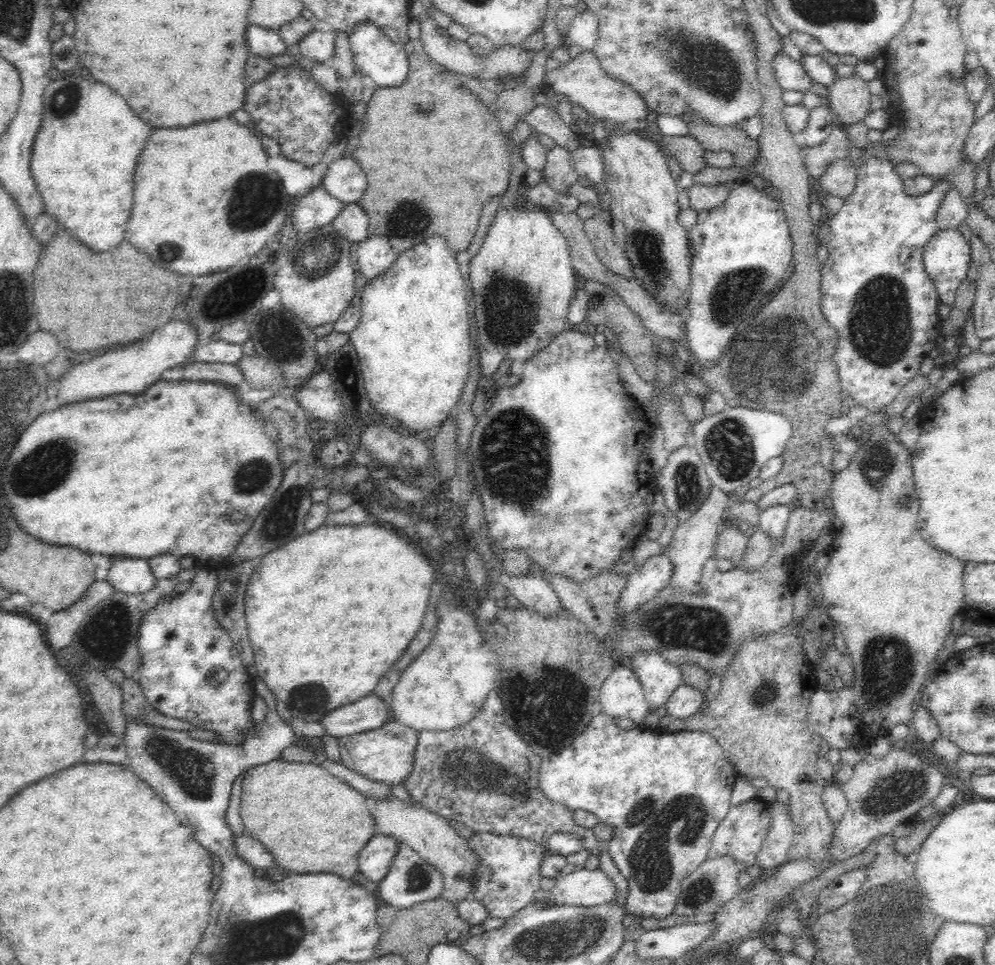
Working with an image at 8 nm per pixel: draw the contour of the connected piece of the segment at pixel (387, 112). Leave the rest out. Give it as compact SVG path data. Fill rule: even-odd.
M419 38L409 40L403 47L408 57L408 63L410 63L404 82L400 86L395 87L378 87L367 102L366 114L362 118L364 124L362 124L362 132L360 132L360 138L358 138L360 144L358 144L358 150L356 150L354 158L356 158L356 162L368 176L368 188L359 197L357 203L367 214L368 236L386 236L398 253L412 248L414 244L422 242L426 236L432 236L432 234L442 234L448 240L450 250L466 250L470 242L472 242L476 230L478 230L478 220L482 218L484 204L488 202L488 198L492 198L496 194L503 194L508 186L510 168L512 168L509 157L509 142L507 136L500 131L496 117L492 117L488 113L486 105L474 93L471 93L467 87L462 85L459 73L452 72L434 63L424 52L422 41ZM414 172L416 172L416 176L420 174L420 182L414 182Z

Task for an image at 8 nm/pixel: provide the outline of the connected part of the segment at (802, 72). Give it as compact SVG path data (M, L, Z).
M784 51L777 52L774 55L772 67L774 67L777 83L783 90L805 92L811 88L813 81L801 63L792 59Z

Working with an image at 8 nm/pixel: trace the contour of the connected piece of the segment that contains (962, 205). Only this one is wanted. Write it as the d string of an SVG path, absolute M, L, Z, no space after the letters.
M956 187L948 190L936 214L939 230L958 230L968 218L968 206L970 206L970 199L962 197L962 193Z

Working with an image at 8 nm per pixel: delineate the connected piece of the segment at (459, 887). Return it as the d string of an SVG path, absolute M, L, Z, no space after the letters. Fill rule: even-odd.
M385 796L375 801L371 816L375 822L376 832L386 836L392 835L436 867L443 876L446 890L455 890L460 899L471 896L470 878L474 874L477 858L471 853L469 846L465 845L465 839L456 835L454 829L448 825L448 820L395 796Z

